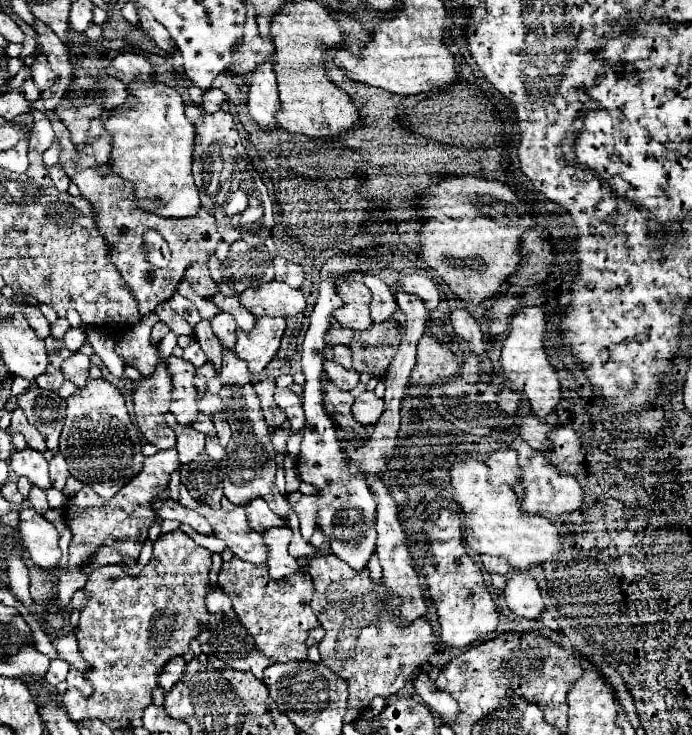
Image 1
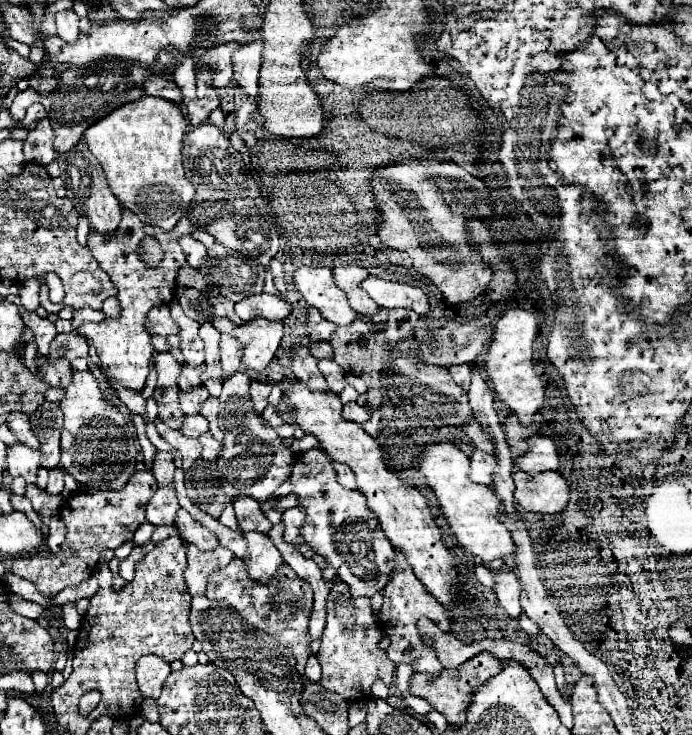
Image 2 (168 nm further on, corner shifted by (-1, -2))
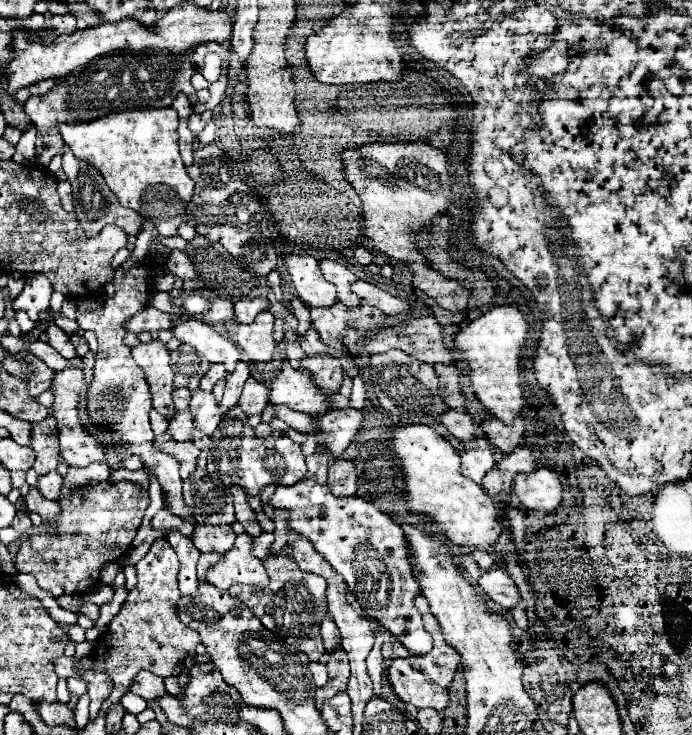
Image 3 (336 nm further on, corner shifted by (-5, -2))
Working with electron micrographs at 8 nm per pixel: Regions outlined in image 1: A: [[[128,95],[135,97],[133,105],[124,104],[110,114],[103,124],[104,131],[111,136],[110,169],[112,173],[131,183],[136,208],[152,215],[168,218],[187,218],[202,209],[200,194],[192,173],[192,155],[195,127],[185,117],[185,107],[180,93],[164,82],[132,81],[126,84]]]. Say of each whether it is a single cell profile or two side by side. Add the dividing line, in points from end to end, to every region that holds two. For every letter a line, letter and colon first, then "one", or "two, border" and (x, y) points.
A: one

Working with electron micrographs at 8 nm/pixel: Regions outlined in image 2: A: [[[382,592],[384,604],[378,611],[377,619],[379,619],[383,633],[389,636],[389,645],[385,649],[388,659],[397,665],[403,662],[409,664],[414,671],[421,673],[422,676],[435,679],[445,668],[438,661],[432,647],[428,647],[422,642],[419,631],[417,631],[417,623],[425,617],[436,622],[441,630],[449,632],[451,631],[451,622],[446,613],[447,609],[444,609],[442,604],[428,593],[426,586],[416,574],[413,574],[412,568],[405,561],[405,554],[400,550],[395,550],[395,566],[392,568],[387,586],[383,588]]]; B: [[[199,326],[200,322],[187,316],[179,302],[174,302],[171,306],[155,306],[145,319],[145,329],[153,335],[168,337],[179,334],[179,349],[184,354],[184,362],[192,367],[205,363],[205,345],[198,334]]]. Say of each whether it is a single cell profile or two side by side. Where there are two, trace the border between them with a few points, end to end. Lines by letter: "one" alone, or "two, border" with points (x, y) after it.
A: one
B: two, border (169, 306), (168, 309), (179, 328), (179, 333)

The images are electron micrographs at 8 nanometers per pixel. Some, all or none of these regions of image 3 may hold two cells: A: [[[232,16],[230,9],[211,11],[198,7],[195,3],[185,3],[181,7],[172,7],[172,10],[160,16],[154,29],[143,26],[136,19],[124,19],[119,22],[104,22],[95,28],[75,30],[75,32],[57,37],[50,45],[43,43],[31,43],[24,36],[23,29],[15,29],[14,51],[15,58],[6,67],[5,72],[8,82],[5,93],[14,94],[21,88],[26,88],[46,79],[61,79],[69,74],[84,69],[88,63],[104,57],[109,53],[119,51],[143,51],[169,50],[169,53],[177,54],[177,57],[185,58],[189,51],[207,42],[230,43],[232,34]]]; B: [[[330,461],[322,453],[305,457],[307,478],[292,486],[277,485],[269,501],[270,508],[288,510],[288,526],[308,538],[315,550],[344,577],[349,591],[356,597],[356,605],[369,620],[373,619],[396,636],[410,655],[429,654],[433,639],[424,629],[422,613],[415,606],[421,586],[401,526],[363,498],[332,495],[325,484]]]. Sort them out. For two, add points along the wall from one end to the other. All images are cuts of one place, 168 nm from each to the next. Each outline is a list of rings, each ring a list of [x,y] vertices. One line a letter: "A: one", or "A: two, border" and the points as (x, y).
A: one
B: one

